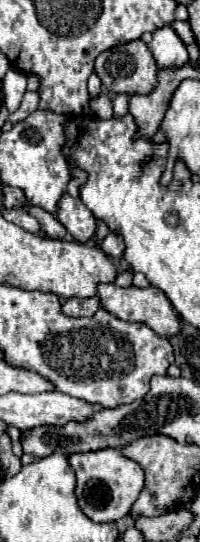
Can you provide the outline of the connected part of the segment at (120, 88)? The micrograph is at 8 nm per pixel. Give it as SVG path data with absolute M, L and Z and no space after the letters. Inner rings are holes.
M134 40L116 48L110 48L106 52L102 52L96 58L96 66L94 72L100 76L102 84L106 90L114 92L114 94L150 94L156 84L158 84L158 64L152 56L152 52L148 50L148 44L144 44L142 40Z

